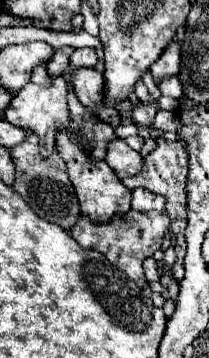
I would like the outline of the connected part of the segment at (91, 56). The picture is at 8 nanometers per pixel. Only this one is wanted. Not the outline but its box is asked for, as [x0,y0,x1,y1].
[69,48,97,68]

